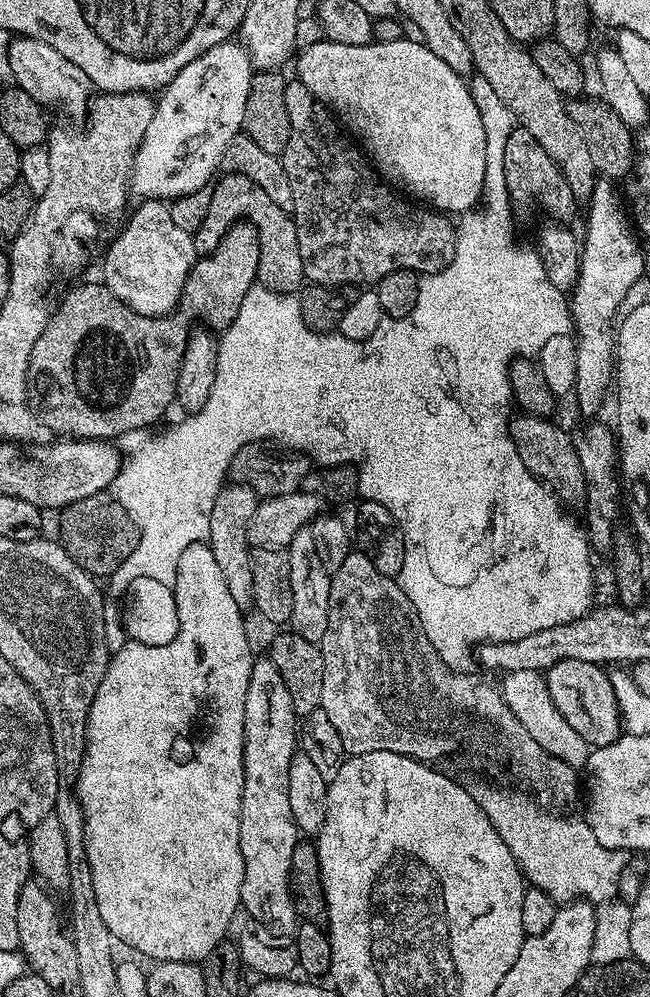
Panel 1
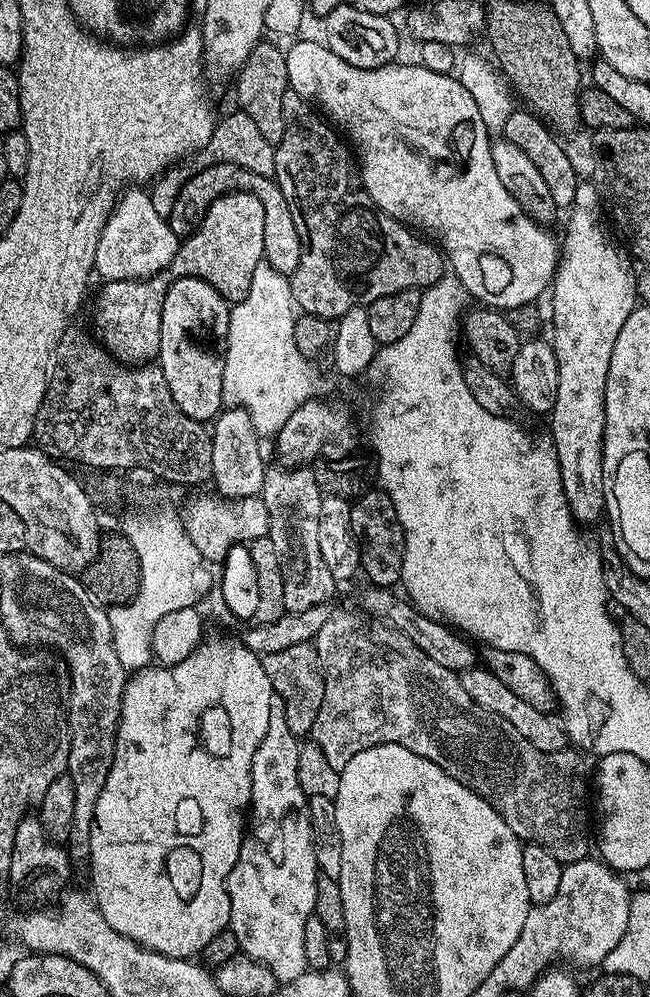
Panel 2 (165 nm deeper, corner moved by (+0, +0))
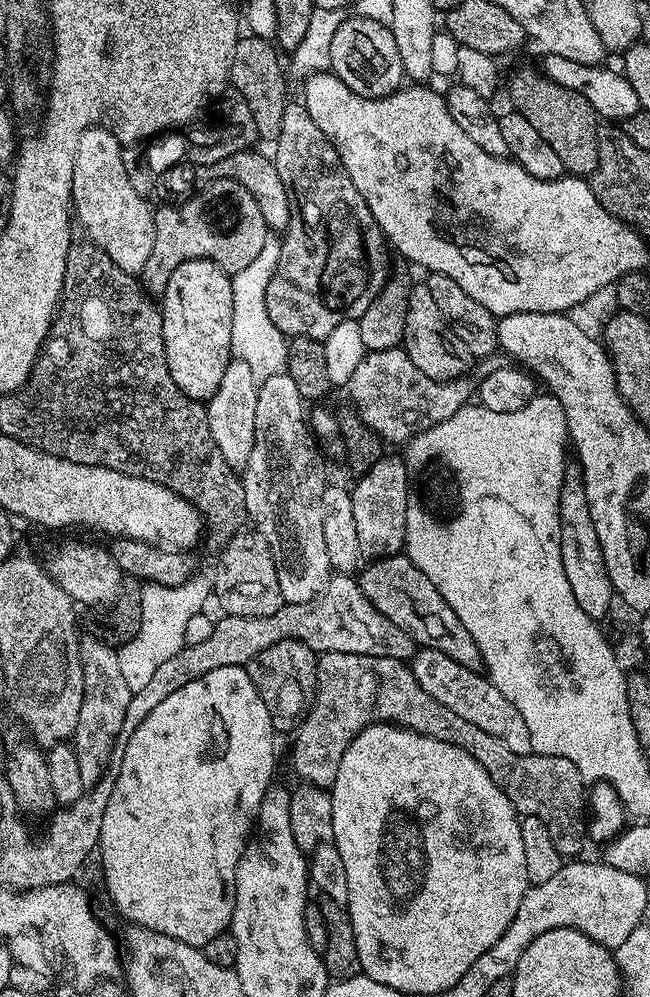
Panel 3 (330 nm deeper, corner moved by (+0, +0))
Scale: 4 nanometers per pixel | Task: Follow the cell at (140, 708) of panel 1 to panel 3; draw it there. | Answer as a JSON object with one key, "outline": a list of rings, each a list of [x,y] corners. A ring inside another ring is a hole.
{"outline":[[[222,666],[222,670],[210,670],[202,678],[194,678],[194,682],[186,682],[182,690],[174,690],[170,698],[158,702],[144,721],[128,736],[122,754],[122,766],[114,786],[114,794],[110,794],[110,802],[106,802],[106,814],[102,817],[102,834],[98,845],[98,857],[104,867],[104,888],[112,899],[112,904],[133,925],[150,930],[158,930],[158,934],[166,934],[170,938],[178,938],[178,942],[186,942],[190,946],[203,949],[210,938],[218,938],[218,934],[229,931],[232,923],[232,910],[236,902],[236,871],[240,855],[254,831],[256,815],[262,806],[262,798],[266,790],[274,783],[272,775],[276,772],[276,740],[272,737],[274,721],[268,712],[266,702],[258,694],[256,684],[252,681],[252,672],[244,666]]]}

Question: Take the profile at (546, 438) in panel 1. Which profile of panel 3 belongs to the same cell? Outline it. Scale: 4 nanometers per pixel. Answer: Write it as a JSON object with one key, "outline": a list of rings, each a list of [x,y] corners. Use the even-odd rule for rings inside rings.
{"outline":[[[413,283],[406,310],[406,330],[402,347],[408,353],[410,362],[422,370],[431,380],[457,380],[460,376],[469,375],[474,368],[474,357],[470,350],[466,350],[462,338],[454,334],[454,330],[448,327],[448,320],[438,310],[438,302],[434,302],[430,295],[427,283]]]}

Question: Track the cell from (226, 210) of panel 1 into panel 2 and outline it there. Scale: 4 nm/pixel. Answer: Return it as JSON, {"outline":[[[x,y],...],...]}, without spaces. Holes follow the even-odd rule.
{"outline":[[[215,164],[209,168],[193,171],[192,177],[178,190],[178,198],[174,198],[174,210],[170,210],[167,222],[170,230],[174,230],[177,238],[183,238],[196,230],[210,206],[219,196],[227,192],[249,192],[262,202],[262,210],[266,210],[264,223],[264,260],[274,270],[291,274],[302,258],[302,242],[298,238],[298,226],[294,226],[294,214],[290,214],[290,206],[286,206],[286,198],[271,176],[254,174],[242,166],[233,164]]]}

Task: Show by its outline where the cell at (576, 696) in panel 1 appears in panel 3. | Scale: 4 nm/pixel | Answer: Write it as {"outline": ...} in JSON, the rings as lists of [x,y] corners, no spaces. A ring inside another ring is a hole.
{"outline":[[[408,555],[387,556],[371,561],[367,566],[369,568],[358,576],[360,589],[379,612],[398,626],[398,630],[406,630],[420,648],[433,648],[438,650],[438,654],[446,654],[446,658],[454,658],[458,666],[466,666],[471,672],[481,671],[480,651],[474,638],[470,638],[470,630],[462,626],[458,614],[450,610],[450,602],[438,594],[438,586],[434,586],[418,566],[414,566]]]}

